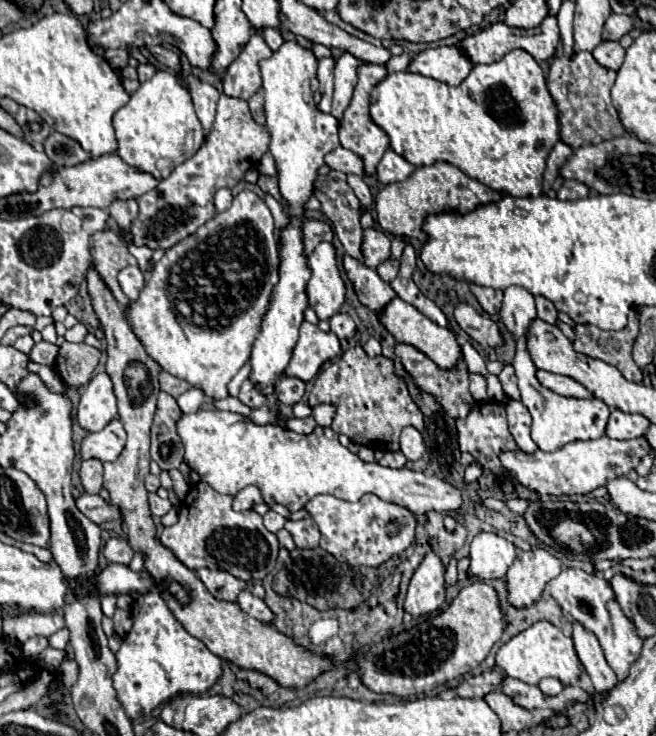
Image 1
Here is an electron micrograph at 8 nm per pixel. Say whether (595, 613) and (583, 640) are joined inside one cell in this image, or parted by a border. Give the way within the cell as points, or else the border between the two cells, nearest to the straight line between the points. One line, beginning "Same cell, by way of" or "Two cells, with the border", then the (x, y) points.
Two cells, with the border (572, 621), (579, 622), (586, 630), (596, 635), (604, 651), (606, 662), (616, 673), (619, 682)

